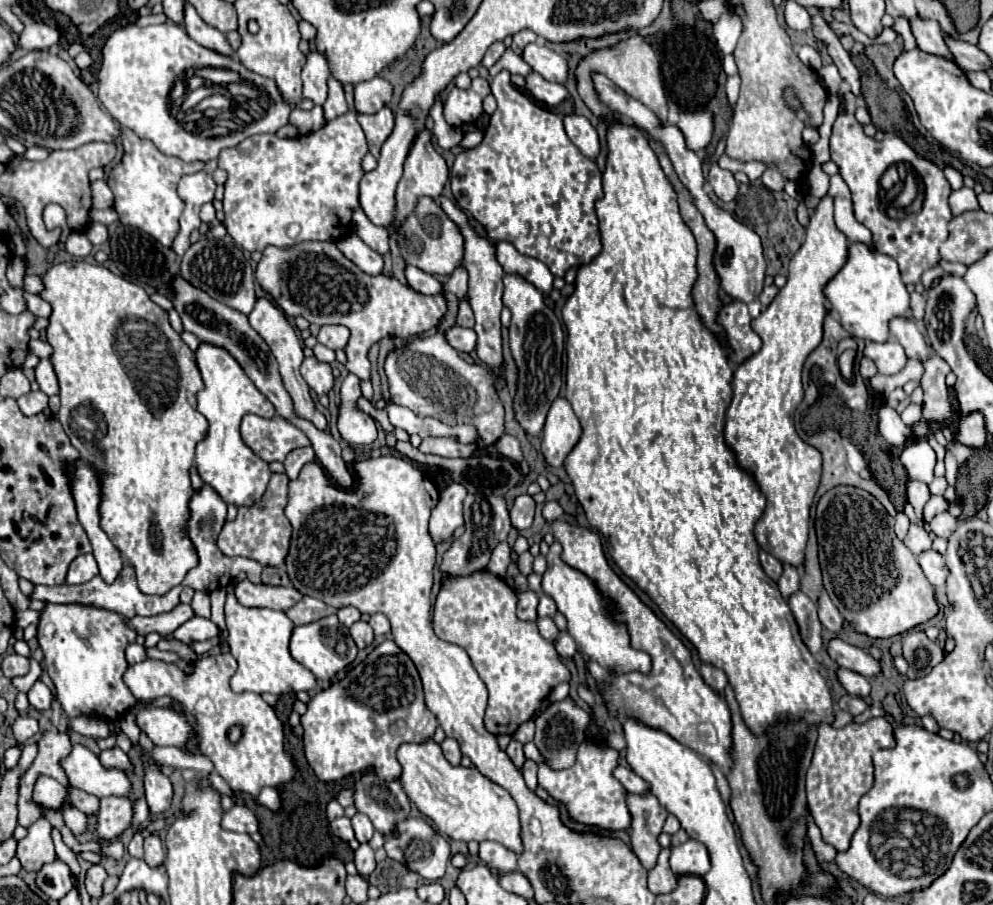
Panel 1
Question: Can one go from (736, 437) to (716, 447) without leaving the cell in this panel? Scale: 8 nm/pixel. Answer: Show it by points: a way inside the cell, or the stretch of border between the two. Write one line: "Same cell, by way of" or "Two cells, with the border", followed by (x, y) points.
Two cells, with the border (732, 383), (733, 398), (729, 407), (727, 407), (724, 436), (727, 445), (735, 452), (739, 465), (753, 474), (755, 481), (757, 481), (760, 487)

